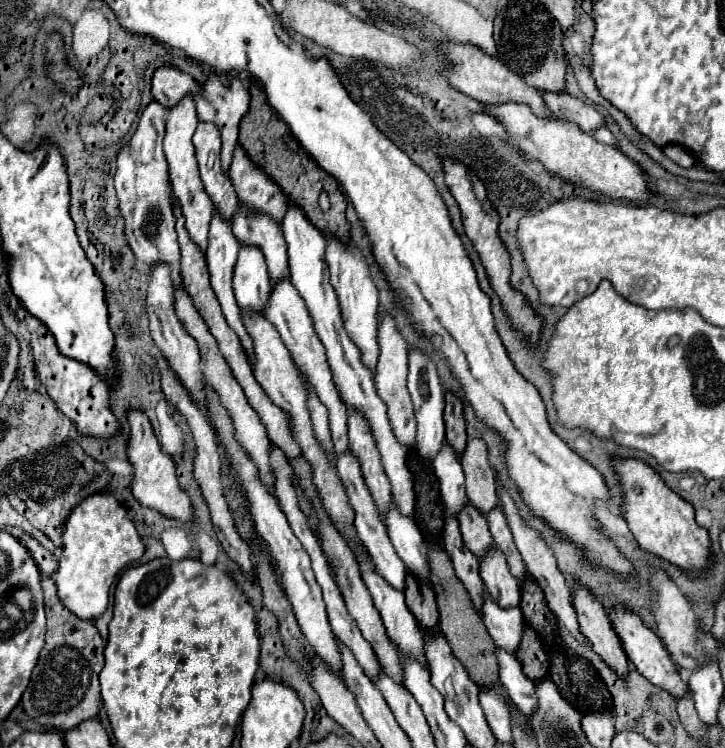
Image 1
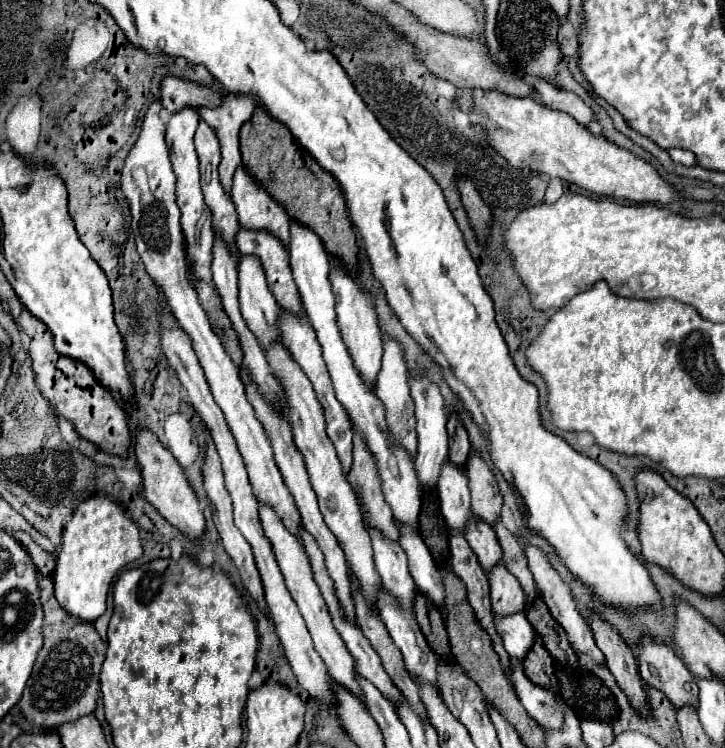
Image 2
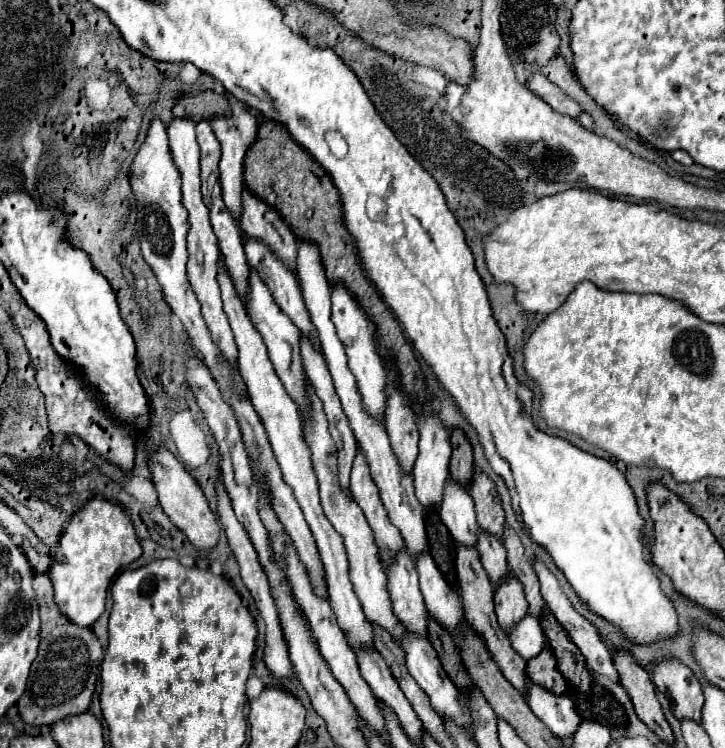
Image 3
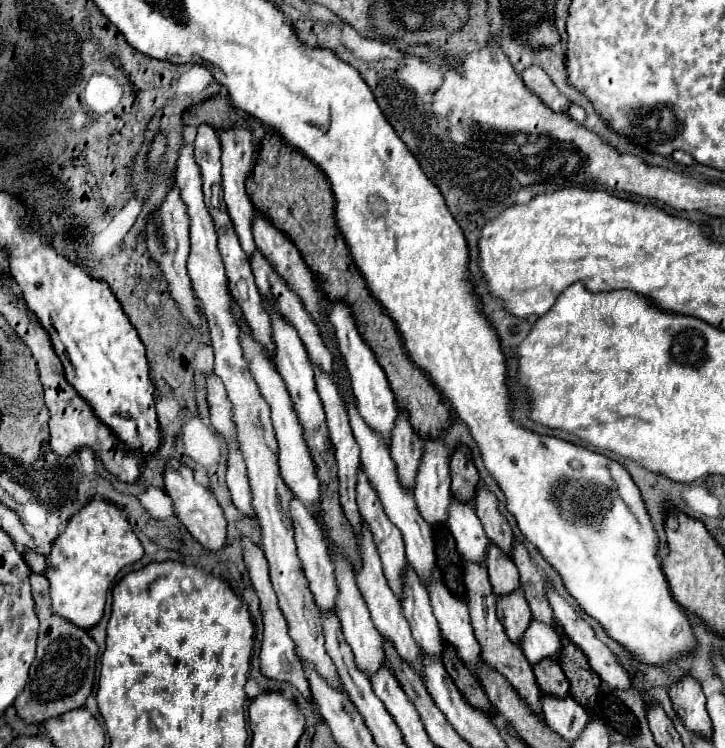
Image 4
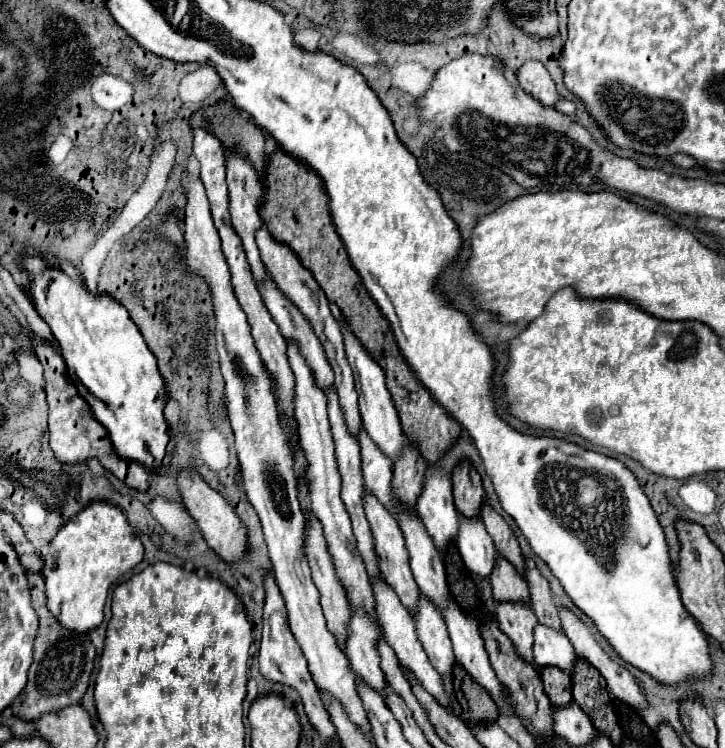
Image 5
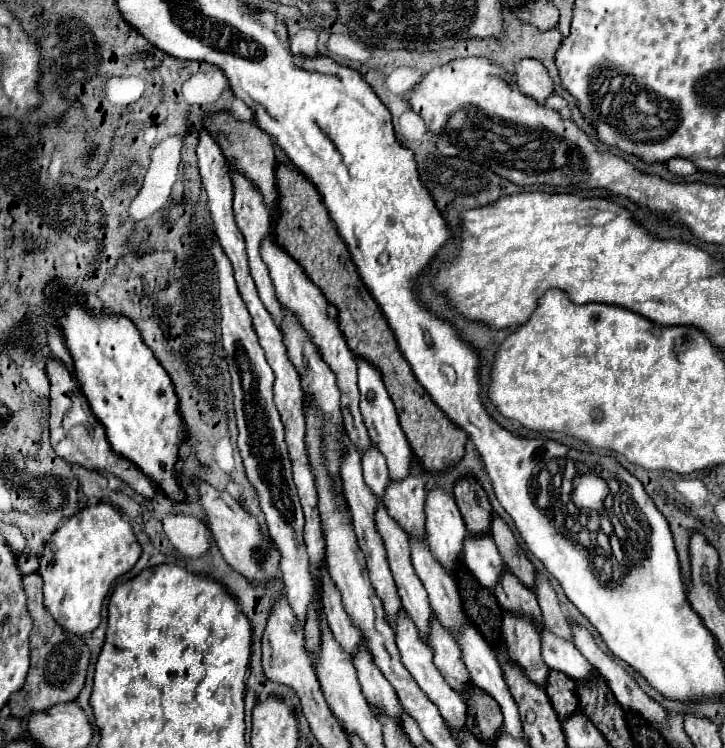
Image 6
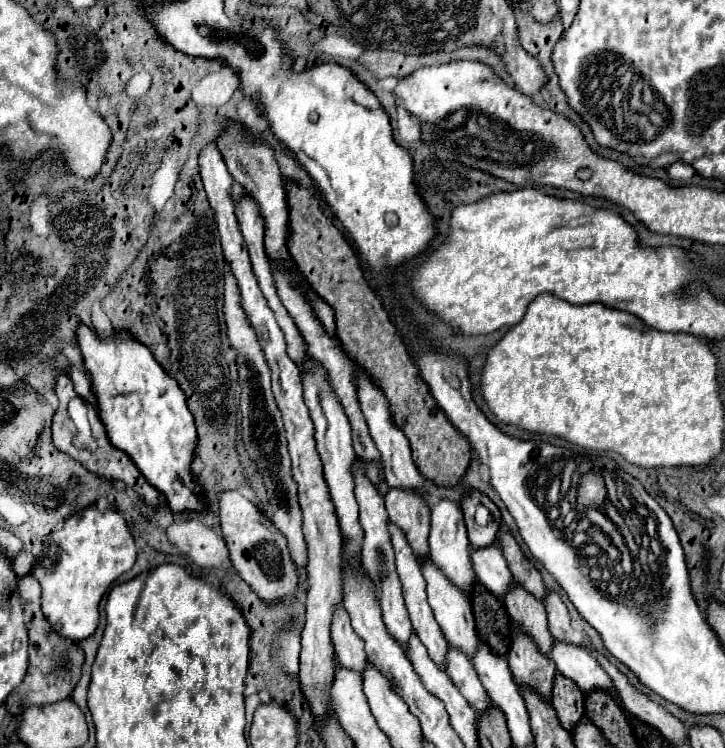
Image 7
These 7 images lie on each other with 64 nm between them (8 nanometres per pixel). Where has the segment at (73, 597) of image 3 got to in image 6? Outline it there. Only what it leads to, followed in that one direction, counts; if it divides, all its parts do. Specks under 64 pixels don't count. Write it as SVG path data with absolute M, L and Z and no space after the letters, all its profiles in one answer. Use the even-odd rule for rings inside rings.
M98 502L72 516L58 528L40 558L44 606L52 618L72 634L90 634L100 626L102 604L112 582L134 568L142 556L130 522L112 504Z

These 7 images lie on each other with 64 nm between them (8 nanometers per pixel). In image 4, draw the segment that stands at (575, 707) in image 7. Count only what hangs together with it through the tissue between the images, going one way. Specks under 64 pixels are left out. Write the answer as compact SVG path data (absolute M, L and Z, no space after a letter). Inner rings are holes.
M554 658L540 660L540 664L532 666L532 670L536 672L536 682L540 684L540 690L544 690L544 694L558 696L558 698L568 696L570 684L568 684L560 664Z

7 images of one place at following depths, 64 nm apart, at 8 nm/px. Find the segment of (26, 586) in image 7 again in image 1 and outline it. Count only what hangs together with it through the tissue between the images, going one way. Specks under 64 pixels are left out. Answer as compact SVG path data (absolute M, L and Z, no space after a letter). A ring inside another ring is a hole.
M52 578L42 580L42 590L48 618L46 646L32 672L30 684L22 696L22 704L26 714L34 718L38 724L56 730L68 730L84 720L96 718L102 708L98 674L104 666L106 642L102 640L92 620L82 620L62 606ZM78 696L84 698L78 702Z

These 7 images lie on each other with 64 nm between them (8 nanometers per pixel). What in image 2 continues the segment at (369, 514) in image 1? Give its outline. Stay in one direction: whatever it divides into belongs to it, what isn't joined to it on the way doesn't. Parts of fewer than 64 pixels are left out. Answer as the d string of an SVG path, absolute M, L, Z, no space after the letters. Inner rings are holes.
M358 502L358 506L360 506L364 528L368 528L368 536L372 540L376 570L380 572L384 588L390 594L394 594L402 606L412 608L416 584L408 572L408 562L406 562L404 550L394 540L388 540L378 528L372 528L366 520L366 510L364 510L362 502Z

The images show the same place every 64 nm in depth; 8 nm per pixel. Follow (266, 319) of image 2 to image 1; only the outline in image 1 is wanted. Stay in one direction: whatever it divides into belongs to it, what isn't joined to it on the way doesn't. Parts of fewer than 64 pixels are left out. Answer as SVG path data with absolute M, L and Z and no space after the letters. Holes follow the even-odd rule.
M240 248L232 288L242 310L252 308L258 314L262 314L262 308L270 294L270 276L264 264L264 256L260 256L260 248Z

